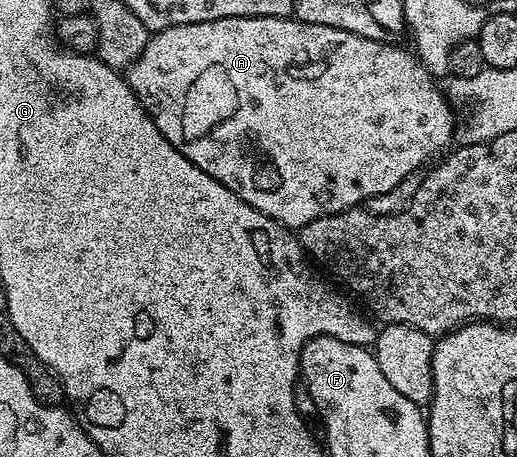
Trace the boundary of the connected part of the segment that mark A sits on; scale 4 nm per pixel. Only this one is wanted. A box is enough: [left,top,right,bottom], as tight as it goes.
[127,16,454,230]

